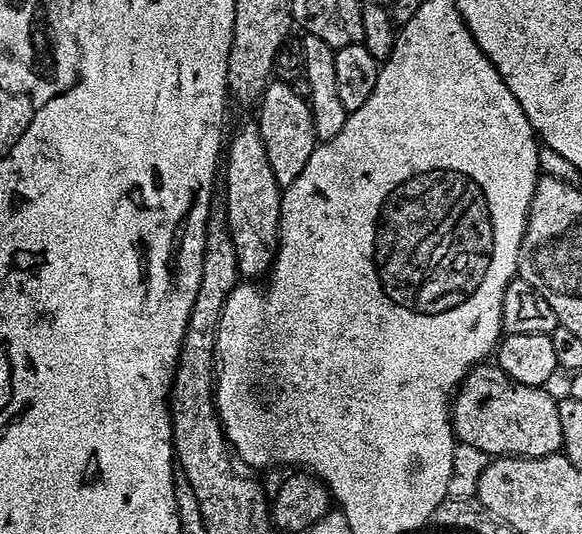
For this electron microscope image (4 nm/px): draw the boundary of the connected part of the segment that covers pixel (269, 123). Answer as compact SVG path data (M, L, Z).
M271 81L262 91L257 110L258 131L268 152L268 164L276 176L279 187L285 188L292 184L292 180L296 180L296 176L300 176L308 156L312 156L316 145L310 103L303 95L301 98L288 83Z

